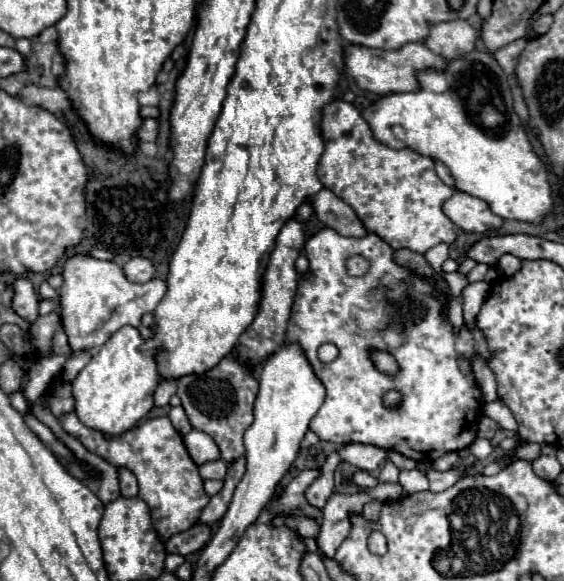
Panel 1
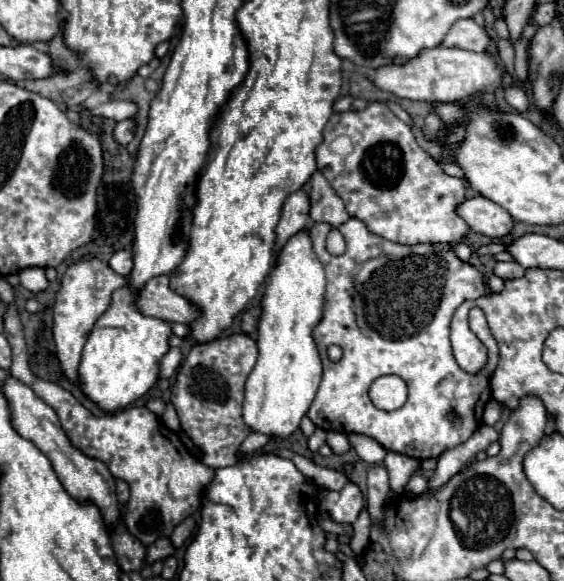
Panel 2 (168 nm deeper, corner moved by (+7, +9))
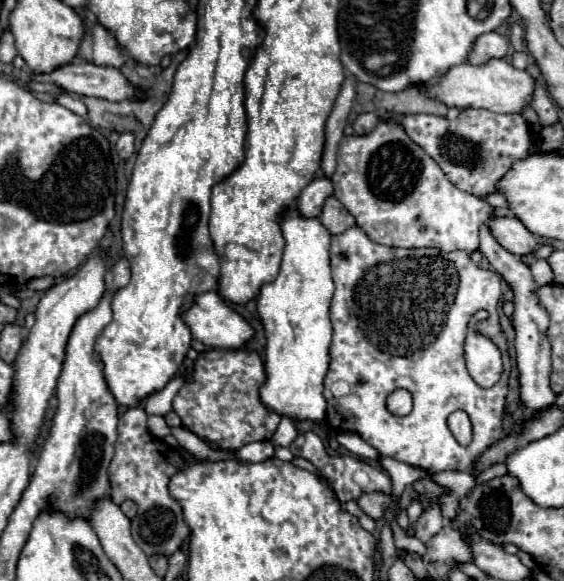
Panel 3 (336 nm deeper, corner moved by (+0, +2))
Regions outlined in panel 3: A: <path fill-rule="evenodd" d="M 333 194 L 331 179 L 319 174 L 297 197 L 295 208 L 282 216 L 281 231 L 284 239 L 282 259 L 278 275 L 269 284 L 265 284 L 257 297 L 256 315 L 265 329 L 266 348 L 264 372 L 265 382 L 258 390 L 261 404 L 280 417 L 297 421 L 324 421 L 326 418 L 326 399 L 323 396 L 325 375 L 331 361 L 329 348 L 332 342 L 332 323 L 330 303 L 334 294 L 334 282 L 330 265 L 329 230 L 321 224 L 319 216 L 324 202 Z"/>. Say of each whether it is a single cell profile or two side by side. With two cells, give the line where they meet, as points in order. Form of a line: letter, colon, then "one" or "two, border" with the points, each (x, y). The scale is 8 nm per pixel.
A: two, border (295, 207), (305, 217), (318, 217)

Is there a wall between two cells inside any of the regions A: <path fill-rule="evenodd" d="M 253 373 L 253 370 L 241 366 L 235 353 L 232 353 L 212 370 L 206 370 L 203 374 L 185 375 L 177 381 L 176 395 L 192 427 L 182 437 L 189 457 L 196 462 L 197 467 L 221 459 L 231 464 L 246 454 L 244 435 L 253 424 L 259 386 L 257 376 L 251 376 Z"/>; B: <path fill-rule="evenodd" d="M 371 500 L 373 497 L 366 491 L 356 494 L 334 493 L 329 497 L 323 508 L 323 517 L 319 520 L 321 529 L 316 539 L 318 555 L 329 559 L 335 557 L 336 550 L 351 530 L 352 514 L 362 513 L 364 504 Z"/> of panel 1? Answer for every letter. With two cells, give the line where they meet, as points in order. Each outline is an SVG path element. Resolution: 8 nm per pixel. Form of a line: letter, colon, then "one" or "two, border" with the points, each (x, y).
A: two, border (192, 429), (199, 429), (205, 432), (217, 444), (221, 458)
B: one

